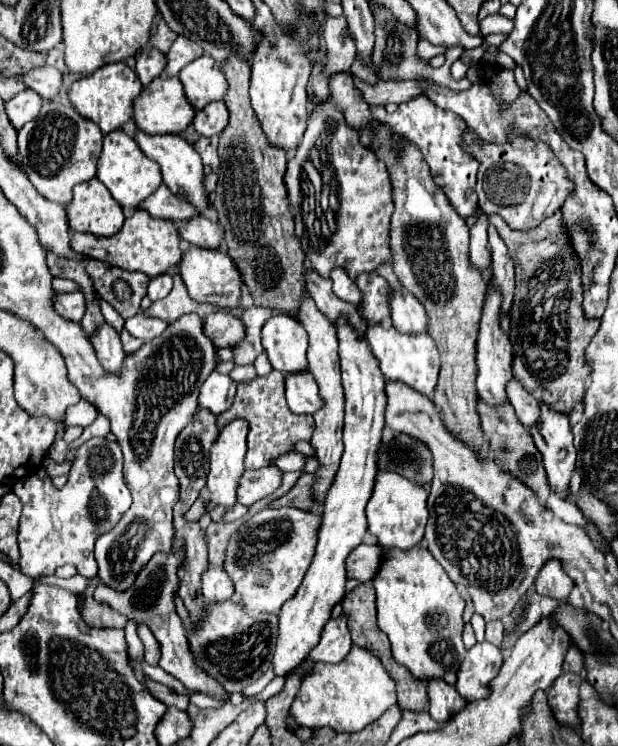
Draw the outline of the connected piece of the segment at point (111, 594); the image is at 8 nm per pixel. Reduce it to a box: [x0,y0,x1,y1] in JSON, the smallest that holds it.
[94,548,230,702]

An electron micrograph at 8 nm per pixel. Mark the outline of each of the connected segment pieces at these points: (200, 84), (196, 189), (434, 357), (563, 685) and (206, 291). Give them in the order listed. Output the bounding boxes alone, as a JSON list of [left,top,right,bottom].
[[178,54,228,110],[134,128,208,212],[366,324,440,396],[548,672,580,728],[180,246,242,310]]

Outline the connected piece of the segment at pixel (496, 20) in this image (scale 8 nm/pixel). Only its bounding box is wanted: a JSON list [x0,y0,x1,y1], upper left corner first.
[479,14,514,37]

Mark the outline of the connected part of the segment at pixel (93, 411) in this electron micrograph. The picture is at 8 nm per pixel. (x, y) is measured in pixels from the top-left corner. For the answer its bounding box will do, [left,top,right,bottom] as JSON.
[66,398,98,428]

